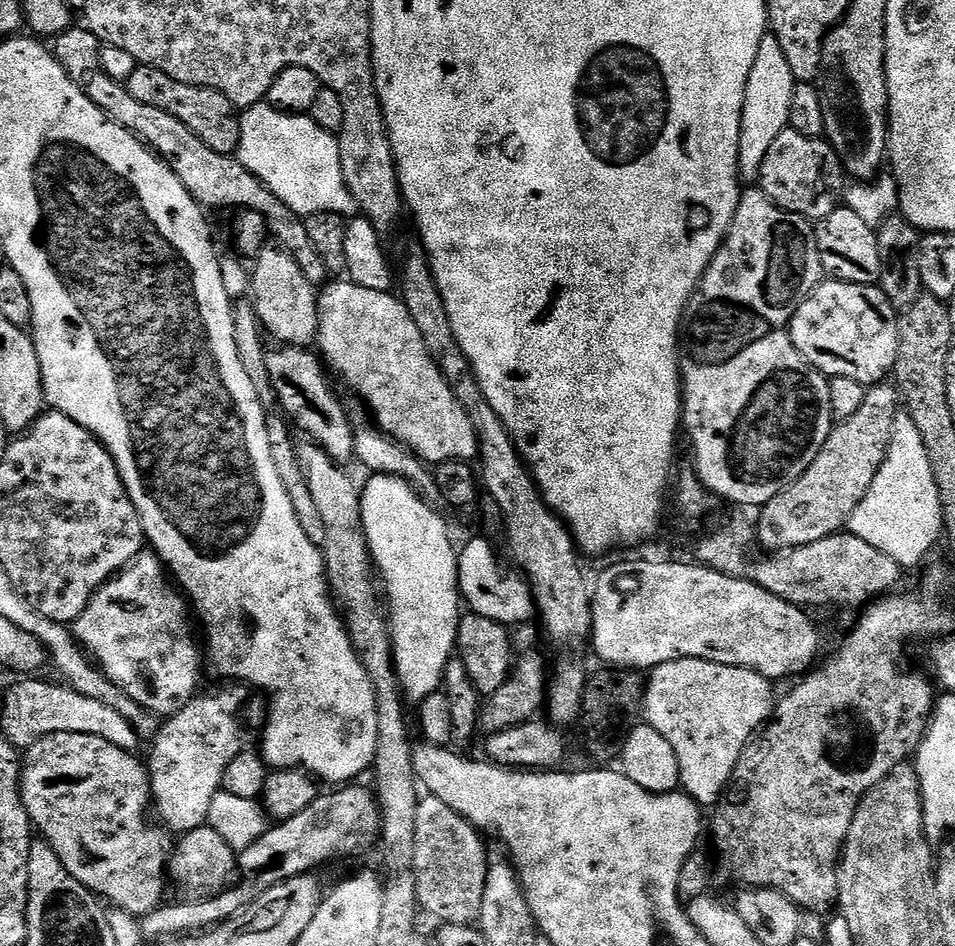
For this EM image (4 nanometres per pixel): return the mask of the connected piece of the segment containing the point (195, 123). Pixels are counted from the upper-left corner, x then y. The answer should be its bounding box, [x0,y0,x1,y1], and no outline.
[126,66,240,156]

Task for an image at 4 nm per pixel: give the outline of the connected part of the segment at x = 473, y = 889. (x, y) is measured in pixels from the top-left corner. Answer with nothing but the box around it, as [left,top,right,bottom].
[414,794,490,925]

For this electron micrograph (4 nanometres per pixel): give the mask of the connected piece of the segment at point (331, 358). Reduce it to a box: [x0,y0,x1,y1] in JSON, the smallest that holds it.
[315,278,480,466]

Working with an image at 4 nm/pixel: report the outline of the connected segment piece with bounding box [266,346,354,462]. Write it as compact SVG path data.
M280 346L275 350L277 352L269 351L266 358L266 370L272 383L275 403L280 403L281 410L292 419L293 426L305 432L308 435L305 437L324 449L333 461L351 461L354 456L354 430L348 426L343 408L324 381L321 361L315 355L312 357L307 347Z

